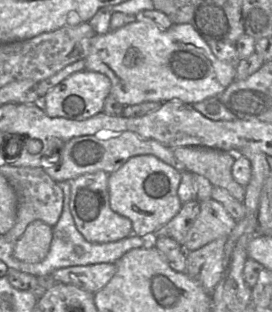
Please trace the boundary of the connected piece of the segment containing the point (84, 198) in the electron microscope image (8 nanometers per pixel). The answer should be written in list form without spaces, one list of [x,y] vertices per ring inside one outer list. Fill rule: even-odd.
[[[98,171],[81,175],[71,181],[69,209],[76,229],[91,243],[108,243],[122,240],[132,234],[131,221],[115,213],[109,203],[109,174]]]

